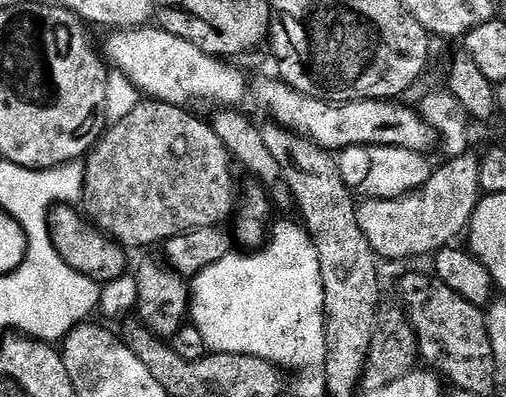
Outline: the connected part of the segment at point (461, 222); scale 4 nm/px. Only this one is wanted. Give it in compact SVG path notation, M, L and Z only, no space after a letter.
M458 153L447 161L443 167L435 166L430 173L430 180L419 191L405 195L399 199L366 199L358 203L358 220L360 229L364 229L364 237L368 237L368 245L372 245L379 260L414 259L417 255L433 256L443 247L453 244L458 234L465 232L478 208L478 201L484 192L480 185L480 162L473 159L470 153Z

